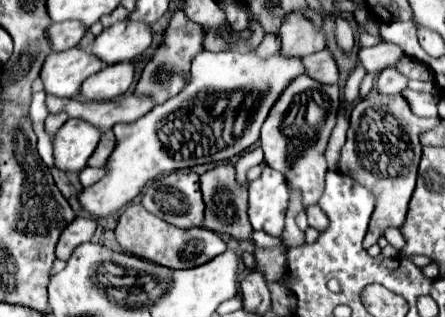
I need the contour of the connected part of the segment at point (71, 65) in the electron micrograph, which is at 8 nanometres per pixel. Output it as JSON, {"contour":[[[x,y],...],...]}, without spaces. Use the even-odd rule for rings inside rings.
{"contour":[[[74,47],[60,53],[50,53],[40,71],[46,93],[56,97],[78,97],[82,83],[104,69],[106,63],[96,55]]]}

